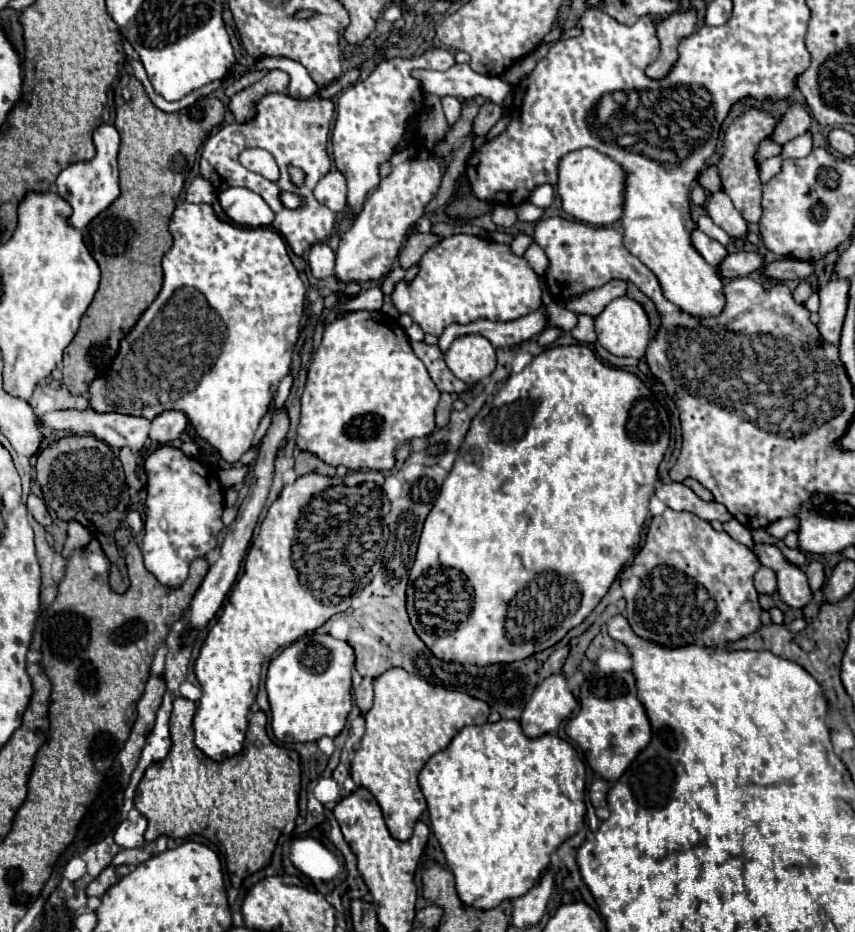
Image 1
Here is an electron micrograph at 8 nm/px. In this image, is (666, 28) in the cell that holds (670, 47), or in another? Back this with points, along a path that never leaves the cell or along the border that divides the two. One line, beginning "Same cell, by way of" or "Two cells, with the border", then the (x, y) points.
Same cell, by way of (670, 37)

